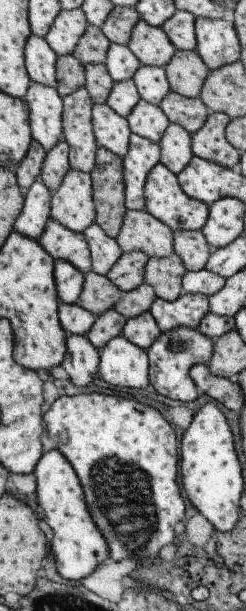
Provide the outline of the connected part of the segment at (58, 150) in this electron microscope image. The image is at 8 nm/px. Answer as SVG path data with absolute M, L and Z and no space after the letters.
M61 141L47 152L41 168L40 179L51 192L54 192L70 169L69 147L65 141Z

